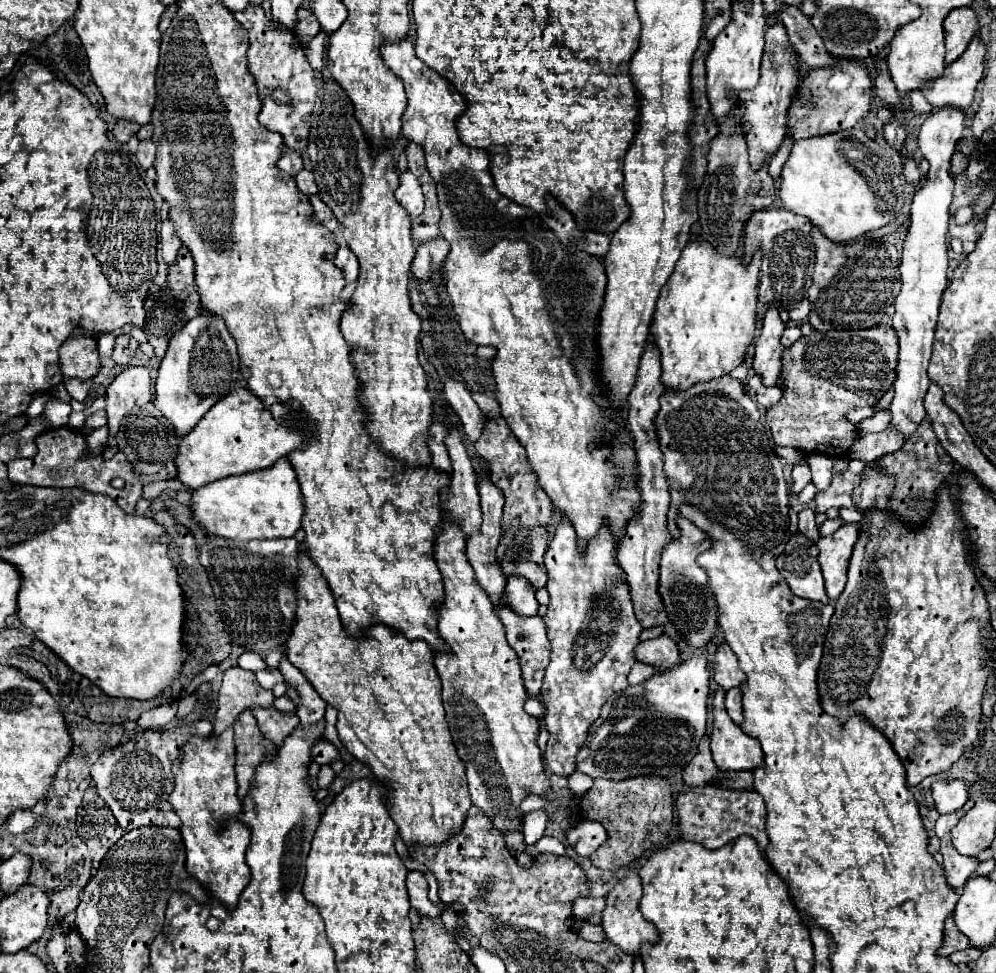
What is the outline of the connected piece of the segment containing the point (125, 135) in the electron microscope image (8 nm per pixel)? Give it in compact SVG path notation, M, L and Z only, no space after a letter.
M118 120L116 122L116 126L114 126L114 138L116 138L116 142L120 142L120 144L126 144L136 132L138 132L138 128L140 126L136 126L136 122L128 122L128 120Z

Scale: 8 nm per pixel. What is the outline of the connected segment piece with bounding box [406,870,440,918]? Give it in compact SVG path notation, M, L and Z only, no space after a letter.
M410 870L406 876L406 888L410 894L410 904L412 908L418 910L420 916L428 916L428 918L434 918L434 914L440 916L440 910L428 898L428 882L422 872Z

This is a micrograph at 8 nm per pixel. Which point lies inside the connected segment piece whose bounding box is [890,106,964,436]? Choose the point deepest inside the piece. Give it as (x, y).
(924, 261)

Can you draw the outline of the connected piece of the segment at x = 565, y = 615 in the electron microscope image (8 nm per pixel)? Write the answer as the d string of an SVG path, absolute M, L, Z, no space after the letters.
M562 520L544 556L548 570L546 590L550 592L544 624L552 642L550 664L538 694L546 708L546 728L550 732L544 758L554 774L570 776L574 758L586 740L590 724L600 716L600 708L618 690L628 686L626 676L634 666L634 646L642 632L634 616L630 586L616 558L616 538L608 526L580 552L576 530L570 520Z

